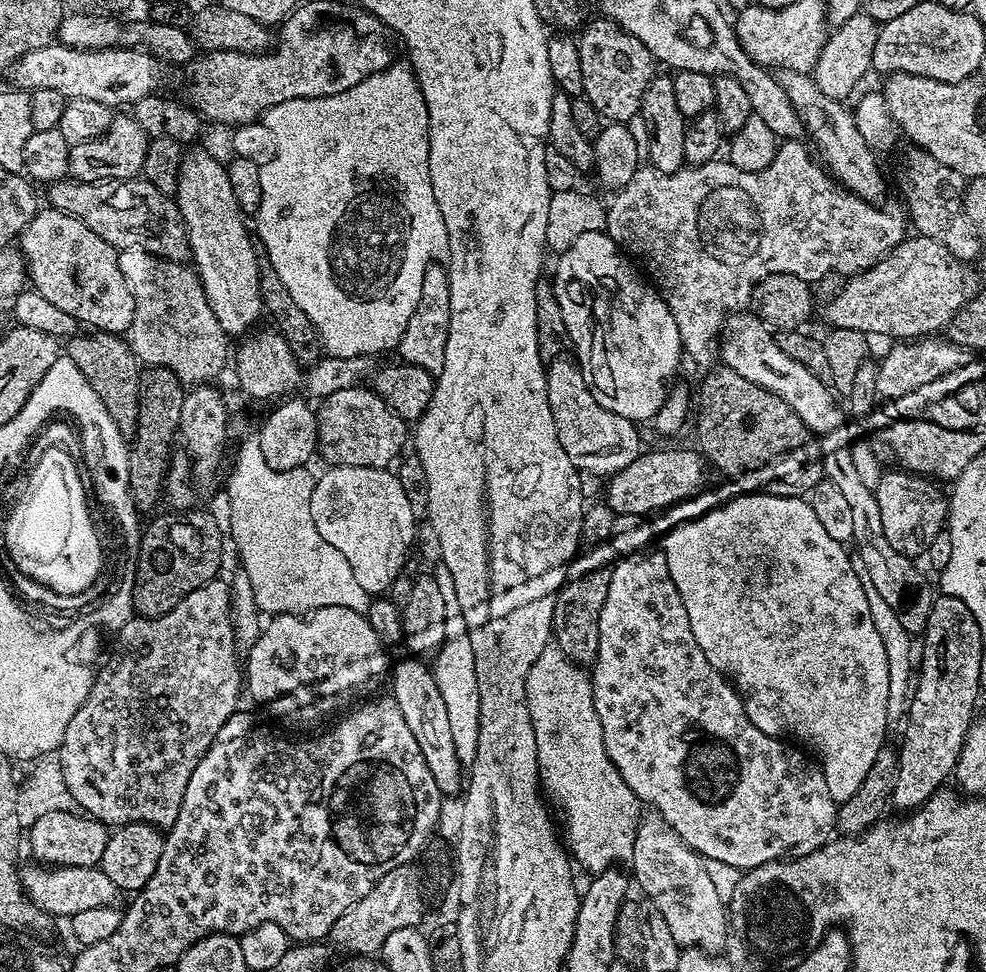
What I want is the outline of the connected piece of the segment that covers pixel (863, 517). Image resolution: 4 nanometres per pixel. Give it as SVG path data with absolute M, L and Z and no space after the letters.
M840 466L840 476L826 476L826 478L834 482L850 505L850 512L853 515L852 546L854 550L856 548L857 557L866 565L866 580L875 597L892 609L900 625L909 635L921 635L936 597L934 588L932 592L927 578L915 565L916 562L911 557L894 550L894 546L887 541L875 491L866 487L856 472L842 466Z

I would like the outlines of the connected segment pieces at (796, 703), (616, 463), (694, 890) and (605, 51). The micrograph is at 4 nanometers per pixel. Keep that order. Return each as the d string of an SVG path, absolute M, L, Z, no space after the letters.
M762 491L736 494L733 500L725 499L701 516L669 527L666 533L668 537L664 540L662 551L666 558L666 566L670 570L670 578L674 578L674 586L678 586L682 606L686 606L686 618L690 618L690 630L694 630L694 642L702 646L702 654L706 654L710 666L718 669L740 693L750 722L754 722L754 726L758 726L762 734L787 738L805 749L813 748L820 755L818 763L824 771L830 798L834 798L837 806L842 805L848 798L857 794L858 786L865 781L866 774L869 773L880 748L886 744L884 735L890 731L887 720L890 669L887 666L886 649L871 616L873 601L870 599L869 589L862 577L854 572L853 557L849 549L834 538L830 538L830 534L826 534L822 522L818 522L818 514L814 514L807 499L798 496L771 496Z
M554 359L546 368L548 401L554 414L554 430L558 430L558 442L562 442L562 450L566 450L570 462L574 462L581 473L593 472L596 476L607 478L613 472L630 466L630 462L640 456L642 445L640 432L636 429L639 427L633 421L622 418L622 414L603 408L580 373L579 363L566 359Z
M645 823L643 826L637 828L636 830L636 841L634 842L634 854L632 855L630 861L630 867L632 867L631 875L634 877L636 875L636 880L640 883L640 888L642 891L648 895L648 904L651 907L654 907L658 910L658 914L662 914L662 918L666 922L666 926L670 926L670 934L674 938L674 942L680 945L681 949L685 948L701 948L702 951L709 954L720 954L725 951L727 946L727 938L729 933L729 914L726 911L726 905L718 900L717 891L714 890L713 883L710 882L709 875L703 869L702 858L697 855L696 852L692 850L692 848L686 846L684 842L682 842L682 838L678 835L678 833L672 831L671 828L667 826L659 826L660 828L655 828L654 825Z
M607 18L589 19L578 36L582 58L583 99L590 101L605 121L632 122L640 115L642 94L654 75L650 50L622 26Z

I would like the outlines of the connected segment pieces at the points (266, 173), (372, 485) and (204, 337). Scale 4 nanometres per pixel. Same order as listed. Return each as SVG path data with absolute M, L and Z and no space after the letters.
M401 62L389 63L384 71L374 74L370 78L366 78L362 82L358 82L358 86L354 86L348 90L342 90L333 96L322 96L320 98L294 98L282 102L278 106L274 106L269 112L264 113L262 123L270 126L271 132L274 134L274 146L276 153L270 162L266 162L260 169L260 177L262 178L262 202L260 208L254 214L256 220L256 228L254 224L254 232L264 243L262 248L263 255L270 258L272 269L278 274L278 278L282 278L282 286L286 286L286 290L290 290L294 302L298 302L298 306L302 306L302 310L306 310L306 318L310 318L310 322L316 327L316 335L319 343L322 345L323 351L330 356L338 358L354 358L355 356L371 356L375 357L376 352L388 352L399 345L402 334L406 330L406 322L410 322L410 314L414 314L414 310L418 306L418 298L422 298L422 280L426 274L426 270L439 261L448 250L448 235L446 234L446 222L442 222L442 210L438 210L438 202L434 202L434 186L430 182L430 162L428 161L428 111L426 110L426 102L424 95L420 89L420 83L417 82L415 74L407 63Z
M333 465L326 469L313 483L310 500L310 516L318 534L350 563L354 578L361 583L369 595L380 596L387 593L391 584L403 573L404 564L411 555L411 546L416 536L418 518L413 513L401 480L391 469Z
M137 248L119 249L118 266L122 266L122 274L130 286L130 294L134 294L134 322L130 329L130 343L141 365L166 367L184 382L208 382L224 368L224 359L229 359L229 337L225 336L222 326L218 326L218 318L214 318L214 310L210 310L210 302L206 298L200 278L191 267L175 264L169 260L161 260L159 256L151 256Z

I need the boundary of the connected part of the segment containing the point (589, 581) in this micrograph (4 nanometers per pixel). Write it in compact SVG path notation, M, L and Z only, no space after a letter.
M596 542L572 557L564 571L564 585L556 593L556 607L552 614L555 643L577 666L591 665L598 650L598 618L606 606L606 590L614 574L618 555L607 542Z

